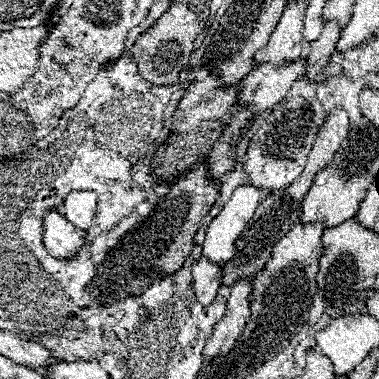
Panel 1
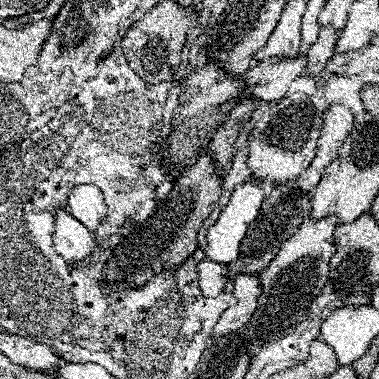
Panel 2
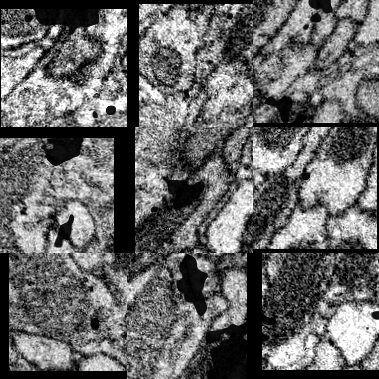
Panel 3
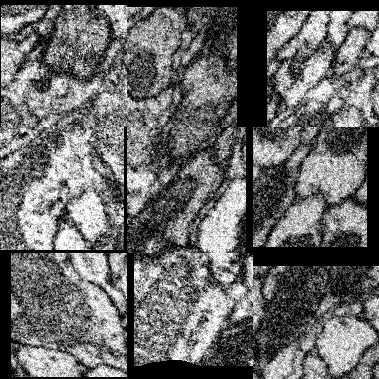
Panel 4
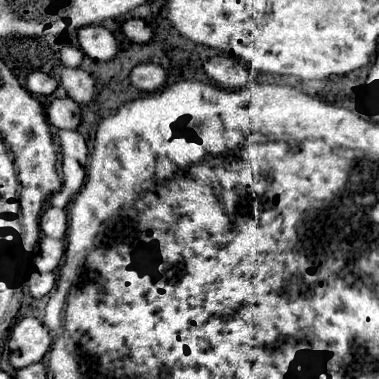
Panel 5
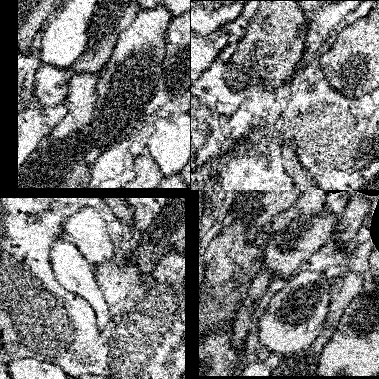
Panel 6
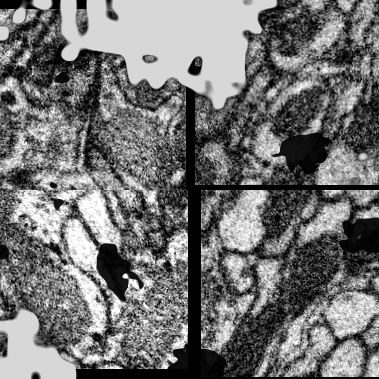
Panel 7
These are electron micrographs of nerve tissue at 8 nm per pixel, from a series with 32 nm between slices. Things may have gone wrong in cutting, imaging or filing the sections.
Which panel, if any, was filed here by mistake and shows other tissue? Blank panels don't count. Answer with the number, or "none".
5

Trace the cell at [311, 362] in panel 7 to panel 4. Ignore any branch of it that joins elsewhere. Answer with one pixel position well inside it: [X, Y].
[316, 375]

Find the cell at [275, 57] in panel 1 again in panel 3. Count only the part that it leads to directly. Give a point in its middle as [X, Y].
[297, 32]

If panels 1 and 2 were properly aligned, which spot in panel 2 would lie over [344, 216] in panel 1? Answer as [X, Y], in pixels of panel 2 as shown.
[355, 214]

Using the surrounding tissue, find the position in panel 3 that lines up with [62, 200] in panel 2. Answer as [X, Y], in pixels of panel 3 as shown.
[46, 214]

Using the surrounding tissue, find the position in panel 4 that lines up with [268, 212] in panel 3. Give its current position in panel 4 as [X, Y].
[264, 210]

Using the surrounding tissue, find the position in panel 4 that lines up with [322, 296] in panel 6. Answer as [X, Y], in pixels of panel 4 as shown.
[327, 126]

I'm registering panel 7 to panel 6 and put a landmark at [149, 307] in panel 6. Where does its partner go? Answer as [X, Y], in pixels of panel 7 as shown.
[163, 296]

